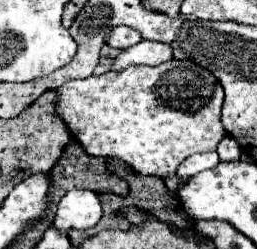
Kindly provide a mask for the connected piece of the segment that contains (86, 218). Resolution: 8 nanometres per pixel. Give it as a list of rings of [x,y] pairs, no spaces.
[[[71,189],[59,203],[53,225],[67,233],[71,229],[91,229],[101,219],[101,203],[93,191]]]

